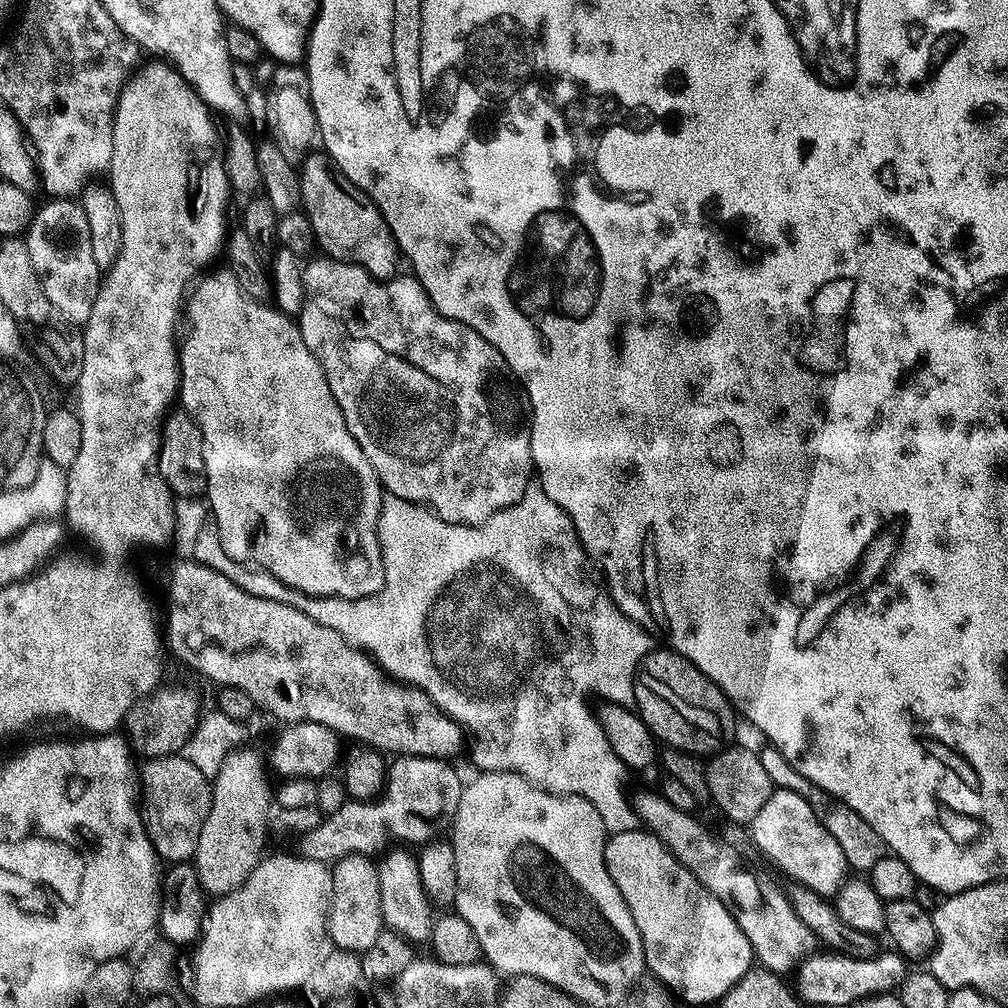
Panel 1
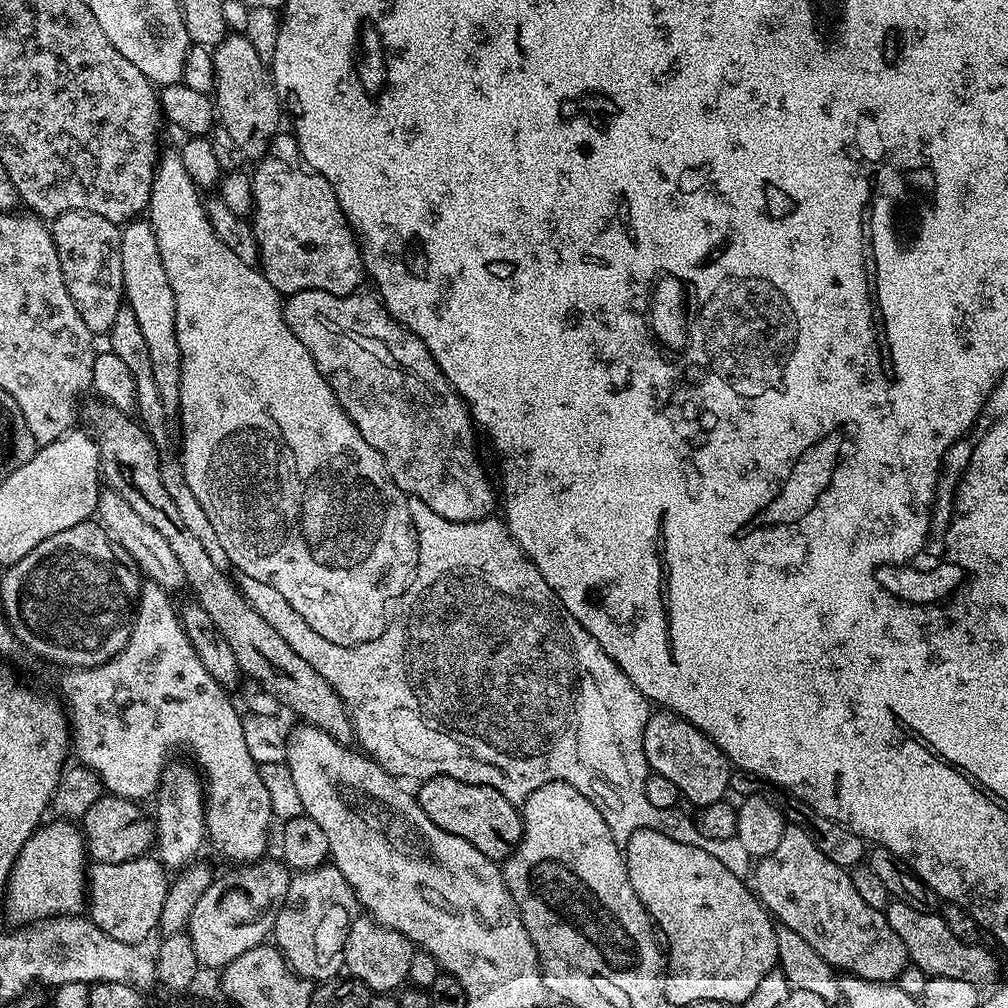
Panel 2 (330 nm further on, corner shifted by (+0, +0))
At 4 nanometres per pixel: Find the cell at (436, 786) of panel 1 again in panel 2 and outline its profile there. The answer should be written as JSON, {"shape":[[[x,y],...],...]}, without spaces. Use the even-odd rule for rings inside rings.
{"shape":[[[432,776],[423,781],[419,788],[420,792],[417,791],[415,797],[422,810],[426,810],[430,822],[458,838],[466,838],[466,842],[482,850],[486,858],[503,862],[519,846],[524,833],[521,809],[498,794],[498,790],[490,786],[458,782],[458,778],[449,776]]]}

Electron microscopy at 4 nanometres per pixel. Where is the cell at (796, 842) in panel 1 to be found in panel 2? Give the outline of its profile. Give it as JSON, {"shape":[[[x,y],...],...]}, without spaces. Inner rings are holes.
{"shape":[[[785,827],[774,854],[759,857],[755,878],[754,891],[769,913],[781,925],[800,934],[826,963],[841,973],[863,980],[892,982],[909,963],[906,946],[894,934],[887,915],[862,902],[858,890],[854,890],[849,869],[830,862],[814,846],[806,830]]]}

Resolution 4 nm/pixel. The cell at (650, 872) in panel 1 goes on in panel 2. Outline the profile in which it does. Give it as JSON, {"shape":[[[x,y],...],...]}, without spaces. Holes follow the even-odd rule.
{"shape":[[[638,830],[626,845],[626,859],[628,862],[628,877],[634,886],[634,890],[638,894],[641,904],[644,905],[645,913],[654,921],[655,927],[668,939],[668,948],[666,944],[666,972],[663,977],[664,982],[664,1000],[667,1003],[680,1004],[687,1006],[690,1002],[698,1002],[699,1000],[709,1000],[710,1002],[726,1002],[729,1006],[735,1006],[738,1002],[746,1002],[746,998],[750,998],[750,994],[754,994],[754,990],[758,990],[758,982],[762,982],[762,978],[766,978],[768,973],[777,967],[778,943],[775,942],[776,926],[770,913],[763,904],[760,903],[759,896],[743,879],[735,877],[718,860],[699,848],[698,845],[684,845],[682,842],[676,842],[672,837],[668,837],[666,833],[658,830]]]}

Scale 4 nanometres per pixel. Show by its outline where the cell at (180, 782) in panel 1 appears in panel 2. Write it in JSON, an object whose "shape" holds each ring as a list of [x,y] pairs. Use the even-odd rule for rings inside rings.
{"shape":[[[102,794],[82,818],[87,855],[98,864],[126,862],[145,855],[156,843],[156,826],[151,815],[143,812],[135,800]]]}

